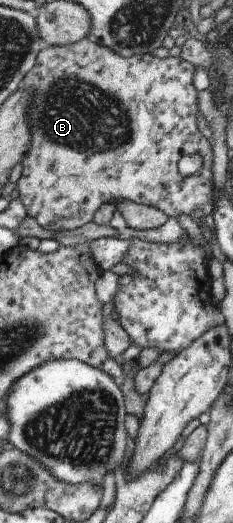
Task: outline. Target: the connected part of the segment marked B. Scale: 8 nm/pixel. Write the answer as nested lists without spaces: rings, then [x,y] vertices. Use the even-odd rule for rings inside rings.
[[[89,37],[79,40],[71,45],[52,45],[41,50],[37,56],[36,64],[26,73],[22,82],[22,87],[32,89],[35,100],[31,101],[29,111],[29,123],[31,124],[32,144],[31,150],[23,160],[24,169],[17,181],[17,189],[20,200],[24,203],[27,216],[34,218],[42,228],[46,230],[76,230],[88,222],[92,222],[94,213],[104,204],[112,201],[118,202],[131,200],[143,205],[159,208],[169,217],[176,217],[178,214],[188,214],[196,221],[210,218],[213,212],[213,202],[211,201],[213,192],[212,182],[212,141],[209,136],[204,136],[200,131],[200,126],[196,124],[196,114],[198,114],[197,90],[192,85],[192,77],[195,66],[184,60],[182,57],[167,57],[160,59],[156,56],[140,55],[135,57],[125,57],[114,52],[106,45],[92,42]],[[186,155],[200,155],[203,163],[197,173],[183,175],[179,171],[179,160]]]

